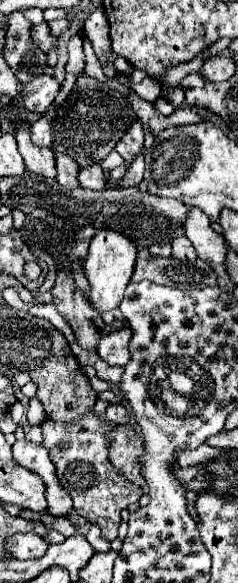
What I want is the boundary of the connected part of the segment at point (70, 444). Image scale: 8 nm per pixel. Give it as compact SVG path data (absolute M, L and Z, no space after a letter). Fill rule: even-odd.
M85 412L79 420L73 422L53 422L45 420L41 424L43 430L43 446L49 452L51 462L57 468L59 482L73 498L73 508L85 520L99 524L101 536L105 540L117 538L117 528L121 524L121 510L137 504L143 496L141 488L131 484L111 462L109 462L109 444L107 436L115 428L105 416L97 416L93 412Z

